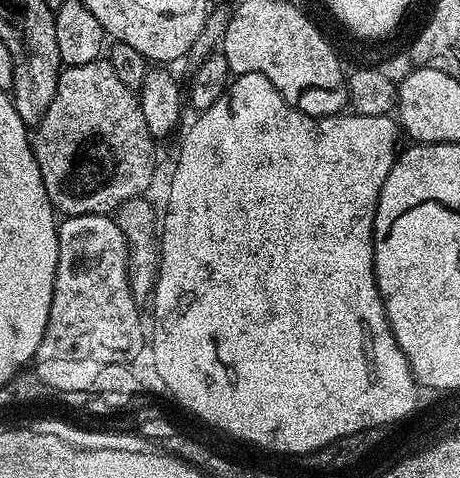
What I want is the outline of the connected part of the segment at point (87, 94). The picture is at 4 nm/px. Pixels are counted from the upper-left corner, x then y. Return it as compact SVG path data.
M99 58L92 62L84 62L84 66L63 67L58 74L58 85L56 94L44 114L44 118L39 120L32 132L32 147L34 157L40 166L40 174L44 178L44 190L48 194L51 204L63 217L83 216L84 214L110 214L117 210L126 200L131 200L133 196L143 195L146 187L154 180L154 144L155 137L150 135L148 122L144 122L144 110L140 106L135 89L124 86L120 78L116 78L116 70L112 70L109 59Z

